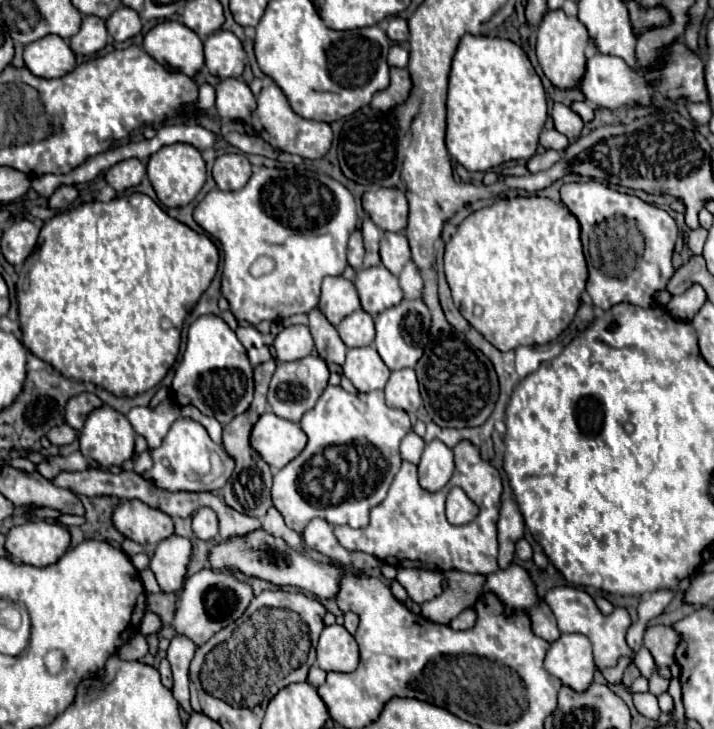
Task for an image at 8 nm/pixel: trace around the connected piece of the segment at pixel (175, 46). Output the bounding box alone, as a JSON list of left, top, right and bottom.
[143,20,205,78]

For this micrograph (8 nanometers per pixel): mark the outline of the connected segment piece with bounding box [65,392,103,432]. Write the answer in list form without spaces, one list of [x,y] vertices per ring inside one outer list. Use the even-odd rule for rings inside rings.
[[[83,392],[83,394],[77,394],[73,398],[69,398],[69,402],[65,404],[65,422],[73,428],[73,430],[81,430],[83,428],[83,422],[87,418],[87,414],[95,408],[103,406],[103,402],[95,396],[95,394],[89,394],[89,392]]]

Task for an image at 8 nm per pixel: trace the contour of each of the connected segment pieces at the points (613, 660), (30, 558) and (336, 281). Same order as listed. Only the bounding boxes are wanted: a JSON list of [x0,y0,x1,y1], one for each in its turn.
[[545,586,635,670],[5,520,71,568],[319,276,361,326]]

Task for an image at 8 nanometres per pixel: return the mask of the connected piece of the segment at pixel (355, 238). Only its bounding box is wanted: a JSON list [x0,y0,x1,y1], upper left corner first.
[347,230,363,270]

